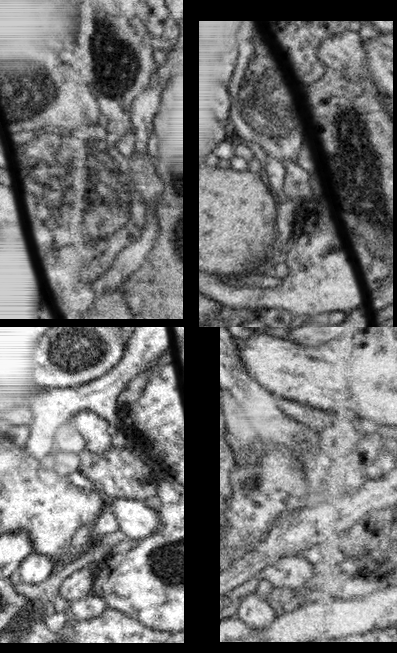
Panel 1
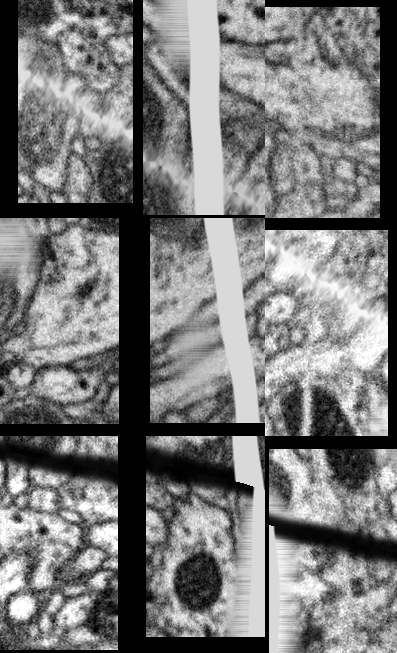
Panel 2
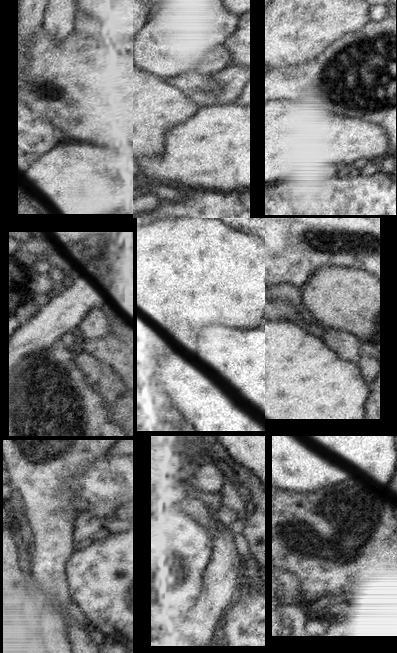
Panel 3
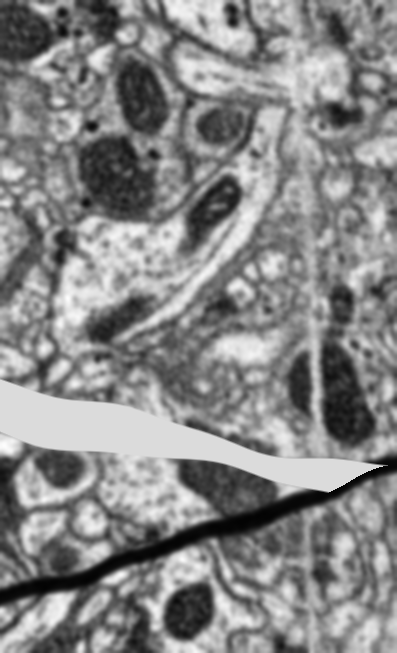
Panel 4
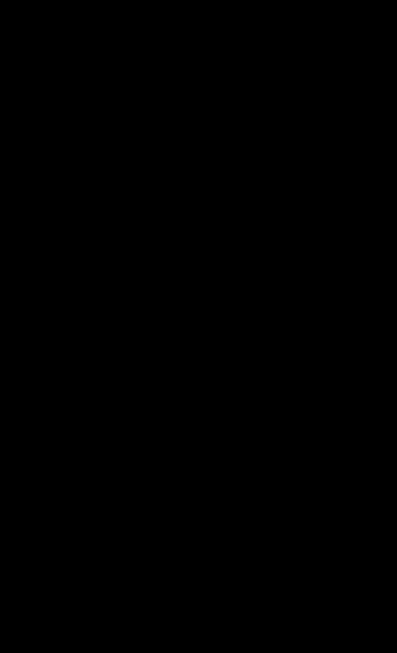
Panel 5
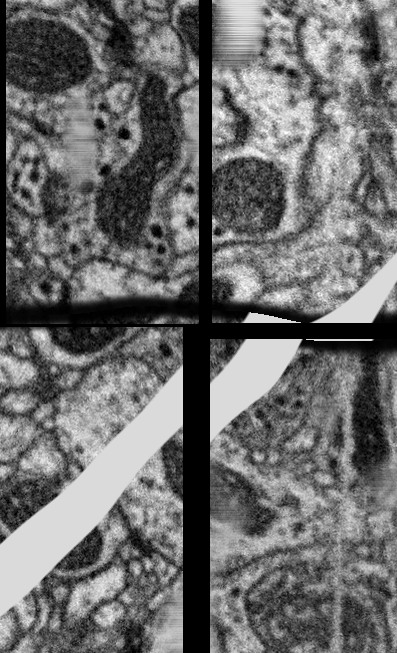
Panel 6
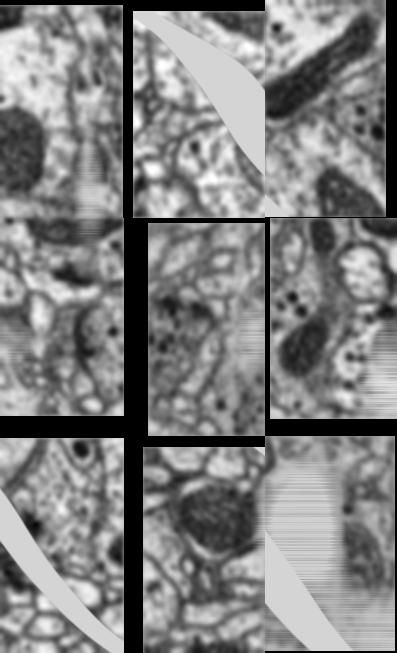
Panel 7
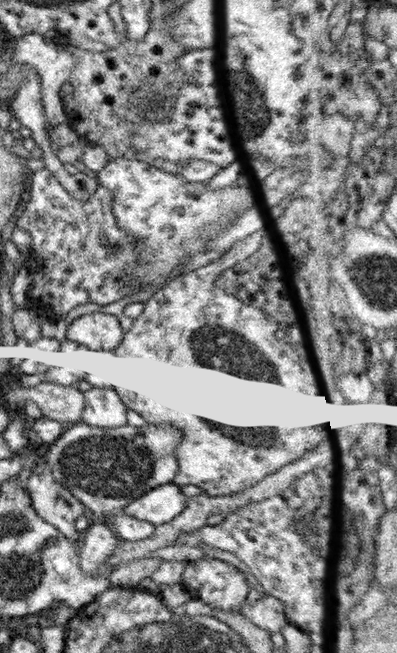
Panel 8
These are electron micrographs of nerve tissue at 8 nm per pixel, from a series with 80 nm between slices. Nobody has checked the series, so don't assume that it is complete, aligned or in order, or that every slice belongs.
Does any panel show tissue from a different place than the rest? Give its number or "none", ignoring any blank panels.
3

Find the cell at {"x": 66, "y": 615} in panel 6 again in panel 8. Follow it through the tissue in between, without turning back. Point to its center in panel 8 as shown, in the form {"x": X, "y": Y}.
{"x": 158, "y": 507}

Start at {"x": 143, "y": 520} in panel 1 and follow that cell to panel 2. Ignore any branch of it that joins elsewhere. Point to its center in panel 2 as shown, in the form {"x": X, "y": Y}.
{"x": 150, "y": 526}

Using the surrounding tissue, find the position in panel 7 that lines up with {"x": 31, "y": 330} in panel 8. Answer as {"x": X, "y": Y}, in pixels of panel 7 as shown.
{"x": 4, "y": 594}

